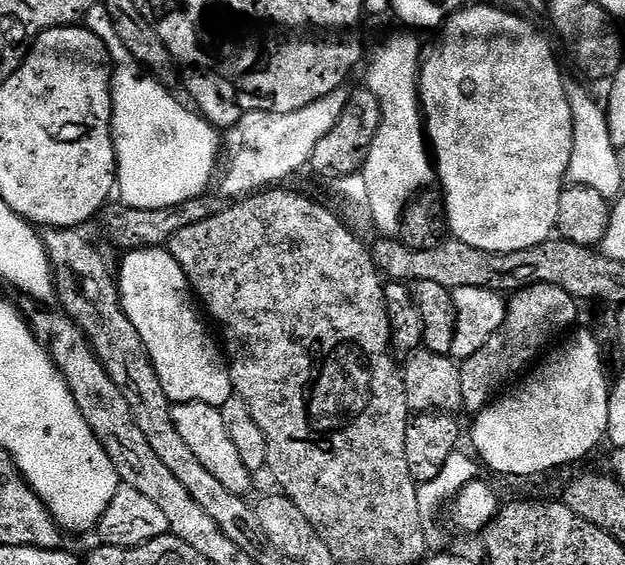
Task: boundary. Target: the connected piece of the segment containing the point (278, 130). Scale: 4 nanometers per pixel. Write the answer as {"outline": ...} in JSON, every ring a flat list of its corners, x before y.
{"outline":[[346,86,338,87,300,110,247,112,242,115,224,136,226,173,223,174,222,181,217,181,217,191,227,198,244,198,271,186,281,185,286,182,282,180,288,179,293,172,305,169,320,138,324,138,324,134,328,134,328,130,340,122,340,114,344,114,351,103,348,89]]}

